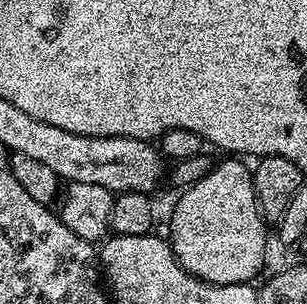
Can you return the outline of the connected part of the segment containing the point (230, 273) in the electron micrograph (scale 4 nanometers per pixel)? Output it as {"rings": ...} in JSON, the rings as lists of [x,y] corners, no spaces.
{"rings":[[[222,158],[211,167],[204,178],[200,178],[181,193],[174,204],[174,213],[168,216],[170,236],[168,243],[180,266],[188,274],[207,284],[248,284],[262,268],[266,260],[267,221],[262,219],[254,189],[254,173],[249,163],[238,158]]]}

